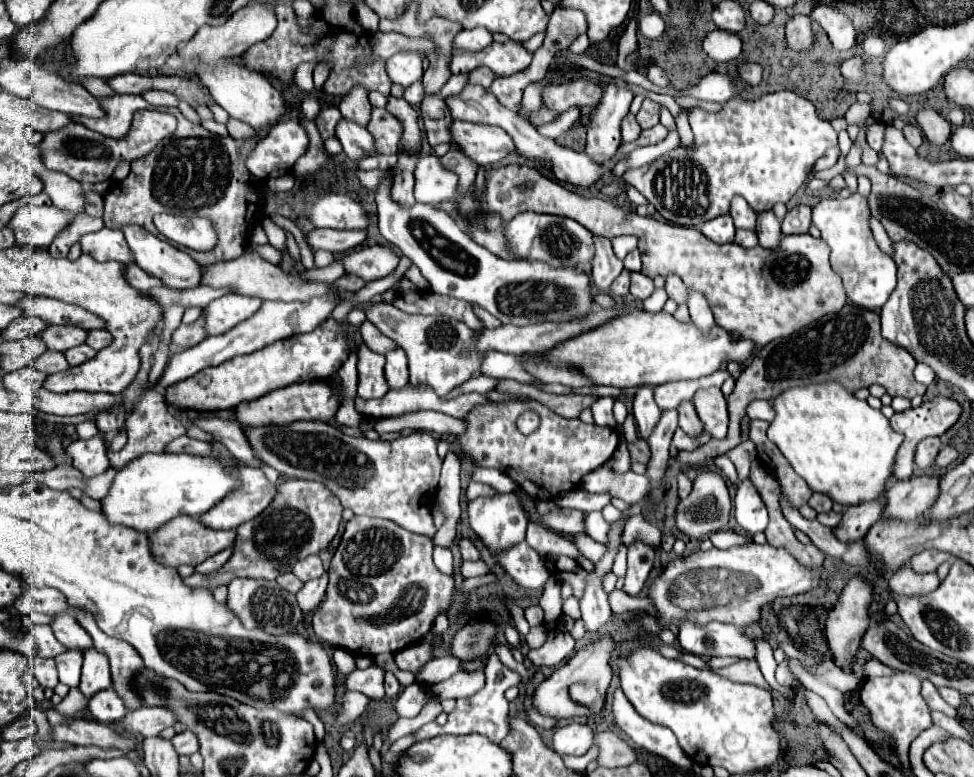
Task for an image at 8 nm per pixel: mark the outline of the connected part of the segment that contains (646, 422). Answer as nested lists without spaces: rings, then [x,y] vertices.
[[[640,387],[636,397],[634,397],[634,419],[636,419],[636,429],[638,435],[646,441],[648,435],[652,435],[652,427],[660,421],[662,411],[658,409],[654,401],[652,387]]]

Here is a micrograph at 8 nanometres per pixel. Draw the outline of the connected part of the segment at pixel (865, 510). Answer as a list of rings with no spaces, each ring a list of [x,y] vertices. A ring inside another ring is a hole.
[[[884,495],[880,499],[874,499],[870,503],[852,505],[844,511],[844,521],[840,521],[832,531],[836,531],[836,537],[844,543],[862,541],[868,529],[880,521],[884,509]]]

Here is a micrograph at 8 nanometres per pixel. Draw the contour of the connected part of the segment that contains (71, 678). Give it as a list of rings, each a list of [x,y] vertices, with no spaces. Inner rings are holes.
[[[66,651],[56,657],[56,667],[60,673],[60,683],[68,687],[80,685],[80,669],[82,669],[82,651]]]

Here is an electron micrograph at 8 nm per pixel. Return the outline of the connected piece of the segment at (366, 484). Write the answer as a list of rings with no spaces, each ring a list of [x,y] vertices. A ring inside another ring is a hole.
[[[296,421],[290,425],[268,425],[268,427],[244,427],[244,433],[260,457],[262,463],[274,467],[286,477],[292,479],[306,479],[318,481],[328,487],[346,509],[352,509],[356,515],[380,517],[398,523],[400,527],[434,537],[436,527],[432,523],[432,503],[436,497],[438,477],[442,459],[436,453],[436,439],[430,433],[410,433],[396,441],[370,441],[370,439],[356,439],[344,435],[330,423],[324,421]]]

